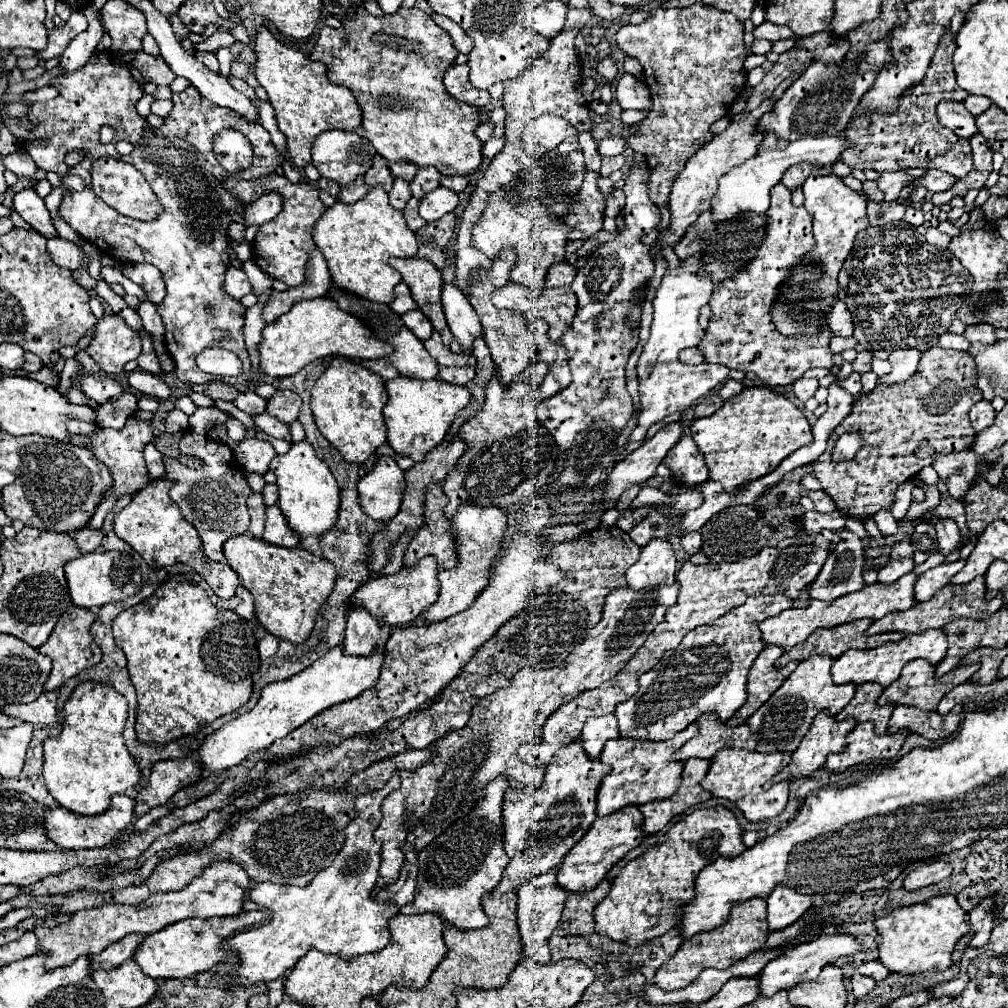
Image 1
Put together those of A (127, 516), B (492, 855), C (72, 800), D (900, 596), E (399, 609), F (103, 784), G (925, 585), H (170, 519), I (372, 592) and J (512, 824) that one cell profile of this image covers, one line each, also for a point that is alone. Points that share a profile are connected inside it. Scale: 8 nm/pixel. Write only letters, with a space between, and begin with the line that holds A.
A H
B
C F
D
E I
G
J

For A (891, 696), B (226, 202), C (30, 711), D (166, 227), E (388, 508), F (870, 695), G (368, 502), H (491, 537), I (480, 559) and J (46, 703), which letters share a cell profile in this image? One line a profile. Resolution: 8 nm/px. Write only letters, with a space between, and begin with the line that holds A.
A
B D
C J
E G
F
H I

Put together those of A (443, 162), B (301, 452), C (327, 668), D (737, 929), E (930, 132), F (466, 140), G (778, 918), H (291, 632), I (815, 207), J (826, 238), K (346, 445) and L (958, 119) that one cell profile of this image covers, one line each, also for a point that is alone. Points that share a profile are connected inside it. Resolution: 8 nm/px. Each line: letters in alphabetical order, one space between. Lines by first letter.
A F
B
C
D
E
G
H
I J
K
L

